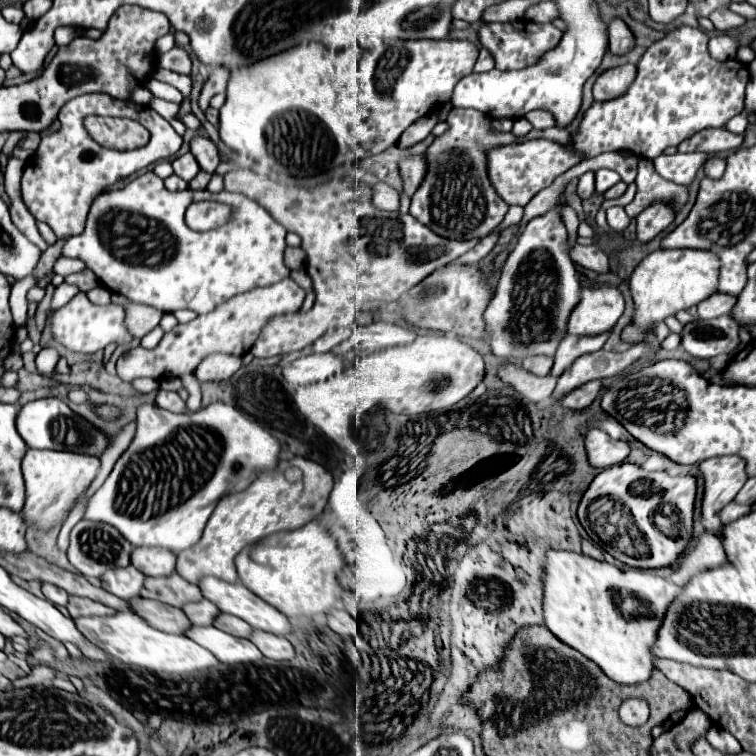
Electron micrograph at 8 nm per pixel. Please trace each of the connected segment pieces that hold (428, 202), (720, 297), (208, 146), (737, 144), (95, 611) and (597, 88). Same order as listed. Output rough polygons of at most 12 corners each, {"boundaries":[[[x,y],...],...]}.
{"boundaries":[[[452,109],[428,147],[430,175],[410,215],[436,235],[482,239],[508,203],[486,181],[482,151],[550,139],[490,129],[474,109]],[[714,293],[698,305],[700,319],[730,311],[736,297]],[[192,137],[192,155],[214,173],[220,155],[208,137]],[[704,129],[678,145],[680,153],[726,153],[742,147],[744,135]],[[70,597],[66,605],[72,619],[104,617],[116,611],[92,599]],[[636,65],[604,71],[594,83],[594,99],[622,97],[634,83]]]}

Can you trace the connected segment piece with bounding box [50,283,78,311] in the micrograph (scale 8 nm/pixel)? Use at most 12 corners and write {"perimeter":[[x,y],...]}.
{"perimeter":[[62,283],[56,287],[50,311],[64,307],[78,289]]}

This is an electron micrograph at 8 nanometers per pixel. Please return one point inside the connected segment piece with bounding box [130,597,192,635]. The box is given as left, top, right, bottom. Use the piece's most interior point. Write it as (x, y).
(159, 615)

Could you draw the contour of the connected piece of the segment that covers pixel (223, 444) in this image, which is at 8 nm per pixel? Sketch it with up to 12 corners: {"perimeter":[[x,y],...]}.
{"perimeter":[[226,403],[138,407],[84,517],[198,543],[282,443]]}

